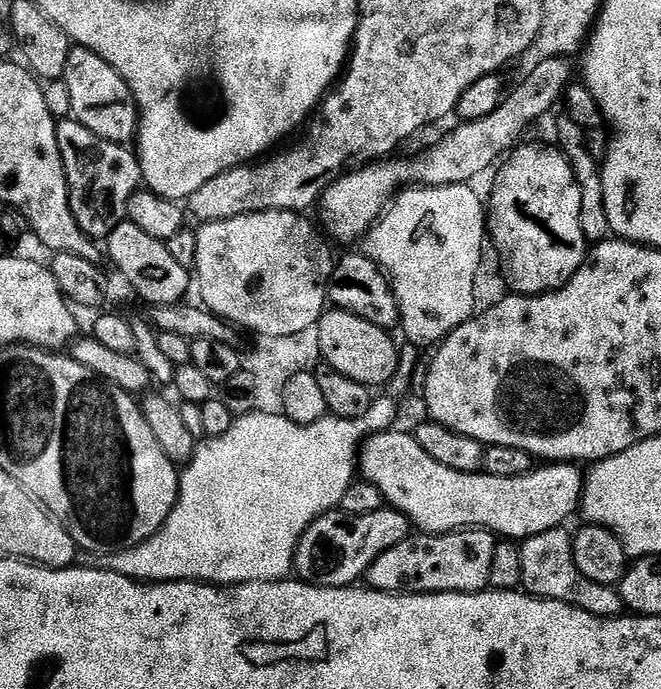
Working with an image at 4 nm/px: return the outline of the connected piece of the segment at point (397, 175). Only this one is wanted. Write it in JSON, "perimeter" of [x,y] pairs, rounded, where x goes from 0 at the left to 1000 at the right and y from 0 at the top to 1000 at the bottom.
{"perimeter":[[[855,83],[825,87],[806,106],[793,110],[776,134],[773,129],[746,165],[694,179],[693,184],[628,229],[590,229],[522,251],[495,273],[484,289],[486,327],[492,338],[504,350],[540,353],[555,341],[610,273],[666,273],[669,269],[713,266],[714,260],[772,221],[791,202],[790,194],[803,180],[826,167],[846,142],[849,147],[868,113],[859,91]]]}

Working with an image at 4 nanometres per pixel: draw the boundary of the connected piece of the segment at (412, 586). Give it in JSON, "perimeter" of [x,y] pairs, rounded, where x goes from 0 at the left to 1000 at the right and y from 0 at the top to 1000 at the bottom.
{"perimeter":[[[731,769],[673,772],[669,778],[619,775],[602,792],[584,798],[554,832],[554,842],[570,859],[658,862],[661,859],[731,859],[741,845],[752,779]]]}

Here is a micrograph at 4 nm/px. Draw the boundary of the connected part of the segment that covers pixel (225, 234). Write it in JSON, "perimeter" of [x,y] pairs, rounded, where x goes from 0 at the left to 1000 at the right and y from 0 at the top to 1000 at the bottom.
{"perimeter":[[[386,308],[360,316],[342,316],[336,322],[304,324],[301,327],[303,331],[298,329],[295,332],[295,340],[300,345],[300,374],[293,390],[293,412],[295,417],[297,412],[303,417],[301,440],[313,447],[316,453],[322,453],[325,459],[333,459],[337,464],[343,464],[346,470],[359,478],[368,479],[371,476],[375,482],[384,482],[383,485],[389,489],[455,483],[457,479],[483,470],[496,441],[496,411],[502,402],[505,370],[502,372],[501,363],[496,361],[498,350],[487,341],[486,332],[477,325],[478,332],[464,319],[466,316],[464,312],[451,308]]]}

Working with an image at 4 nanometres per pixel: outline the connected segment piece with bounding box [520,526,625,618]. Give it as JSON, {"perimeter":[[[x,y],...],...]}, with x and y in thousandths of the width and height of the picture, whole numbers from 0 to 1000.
{"perimeter":[[[853,763],[826,769],[826,775],[808,775],[787,790],[791,858],[814,871],[837,871],[887,885],[905,897],[932,897],[946,887],[944,869],[930,852],[893,845],[893,839],[874,827],[865,803],[867,774],[859,769]]]}

